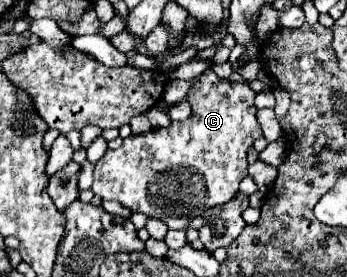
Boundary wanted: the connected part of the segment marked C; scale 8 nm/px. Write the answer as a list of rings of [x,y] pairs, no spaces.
[[[212,69],[204,71],[188,89],[192,107],[188,119],[172,121],[166,129],[130,135],[122,147],[104,153],[94,167],[94,195],[156,217],[170,229],[188,229],[194,217],[228,203],[238,193],[238,183],[248,175],[246,153],[262,137],[254,97],[248,83],[232,83],[220,79]]]

